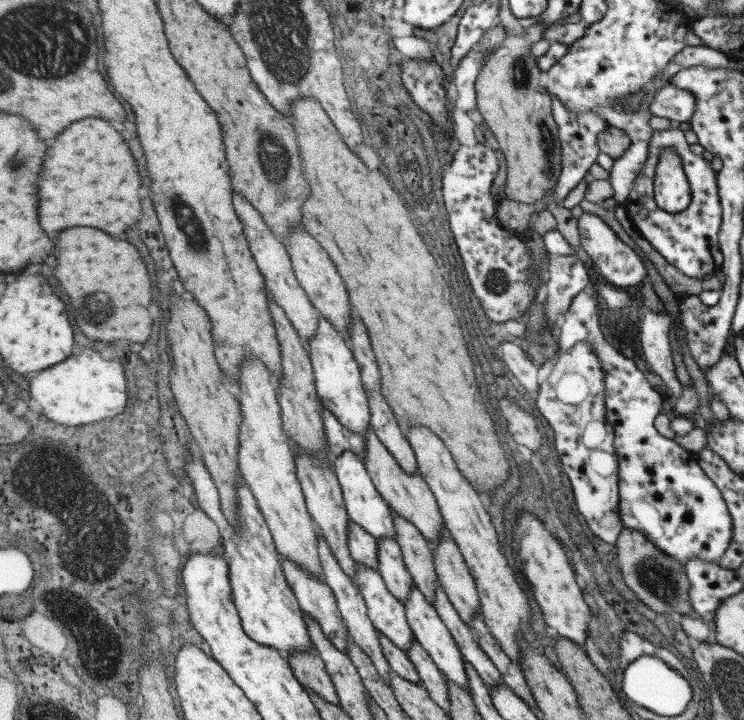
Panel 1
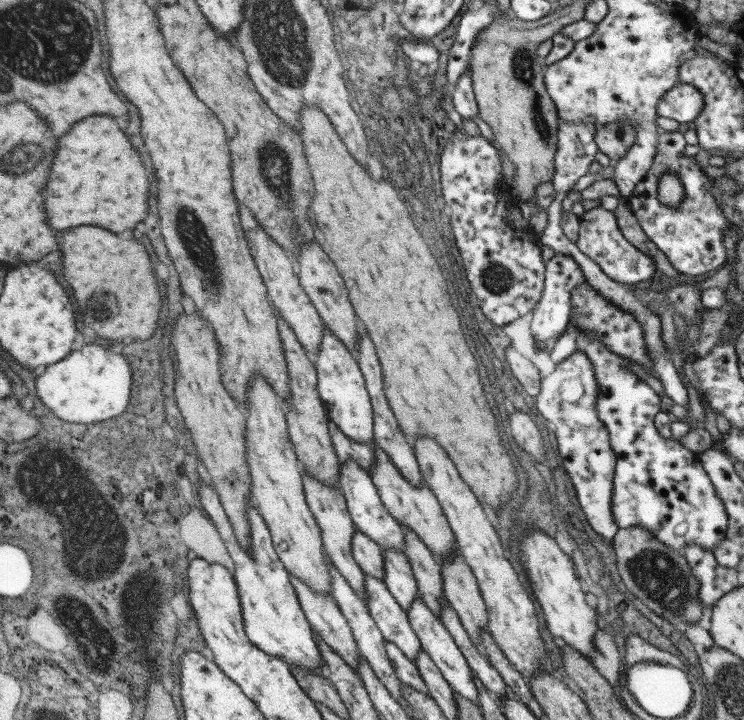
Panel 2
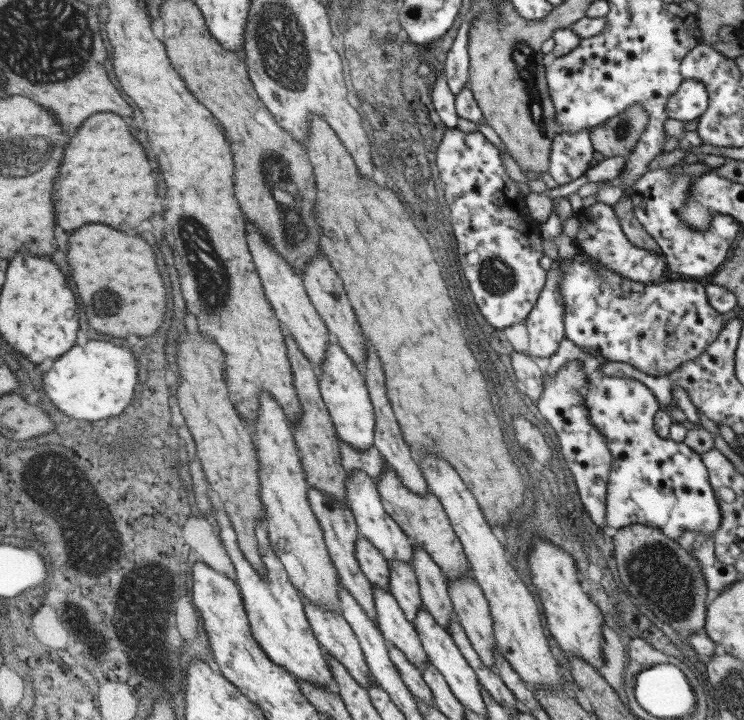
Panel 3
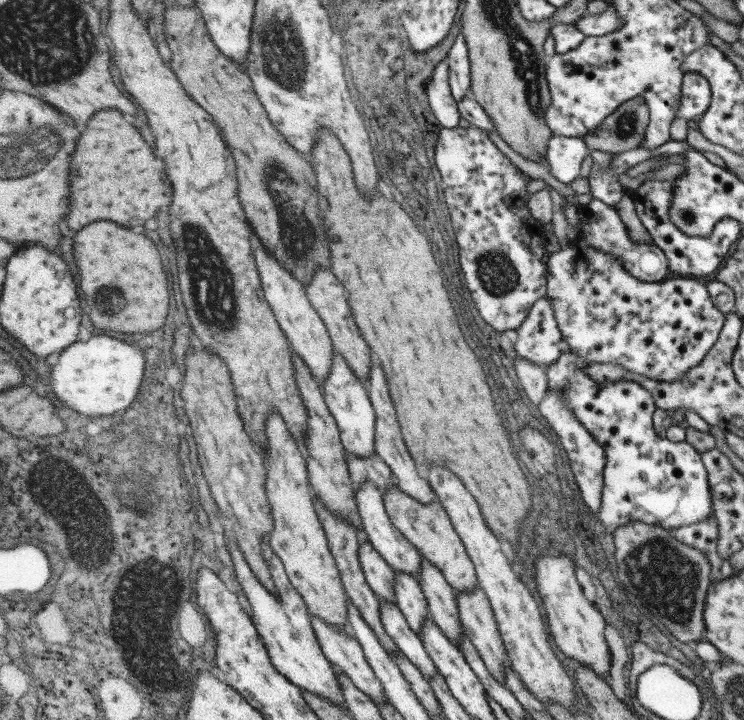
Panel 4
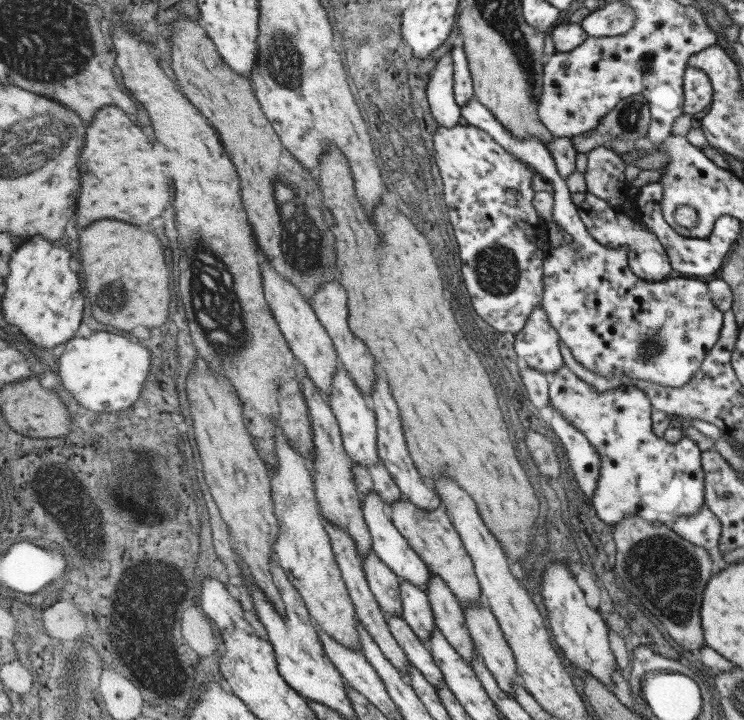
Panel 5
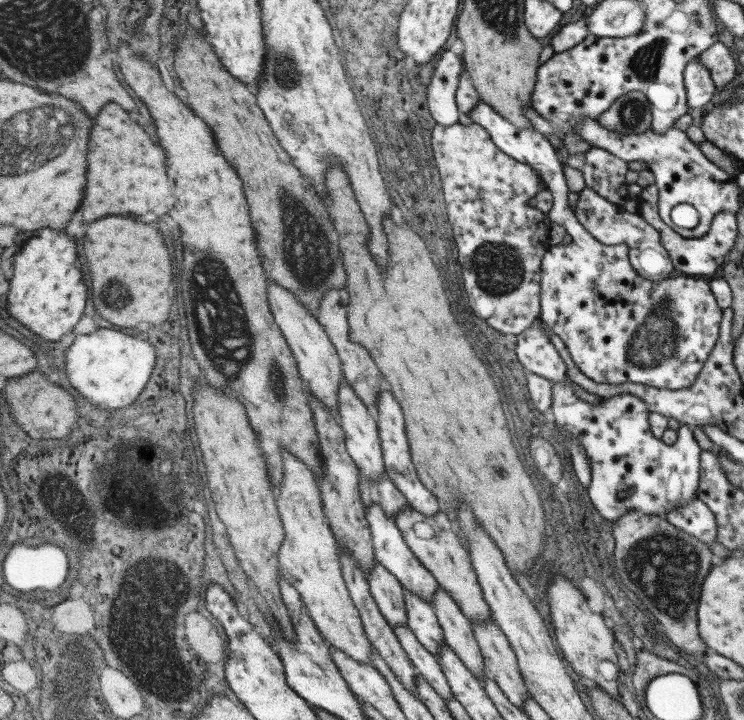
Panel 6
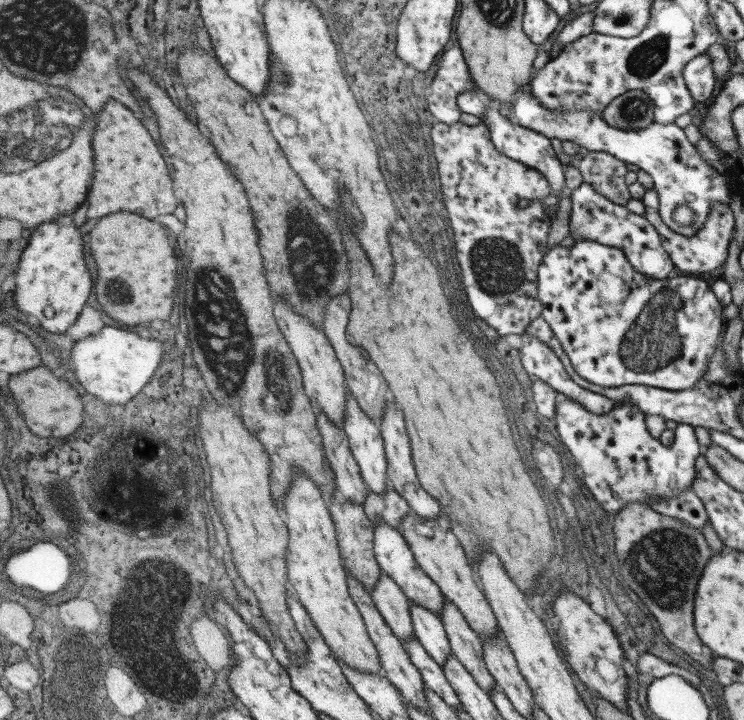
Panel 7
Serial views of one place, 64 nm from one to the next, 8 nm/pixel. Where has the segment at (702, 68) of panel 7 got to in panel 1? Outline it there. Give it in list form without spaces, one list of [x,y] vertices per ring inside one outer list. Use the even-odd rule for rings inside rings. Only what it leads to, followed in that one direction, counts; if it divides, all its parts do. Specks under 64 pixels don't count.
[[[665,86],[659,92],[655,92],[649,104],[651,116],[671,120],[673,124],[683,128],[693,116],[693,110],[695,110],[695,100],[691,98],[691,94],[687,90],[677,90],[671,86]]]

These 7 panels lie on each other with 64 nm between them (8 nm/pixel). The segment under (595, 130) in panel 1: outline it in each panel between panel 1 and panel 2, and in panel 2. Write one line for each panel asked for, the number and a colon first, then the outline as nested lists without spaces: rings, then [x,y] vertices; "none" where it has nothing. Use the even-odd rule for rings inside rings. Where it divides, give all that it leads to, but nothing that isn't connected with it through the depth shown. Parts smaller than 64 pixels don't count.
2: [[[557,116],[557,126],[559,126],[559,130],[557,130],[557,146],[559,146],[559,148],[557,148],[557,152],[555,152],[555,162],[553,162],[553,164],[555,164],[555,172],[553,172],[553,180],[551,180],[553,190],[555,190],[555,200],[547,206],[547,226],[545,226],[545,230],[539,234],[539,244],[551,248],[555,254],[563,254],[563,256],[573,258],[573,262],[579,266],[583,278],[587,280],[587,284],[591,286],[593,292],[599,292],[603,298],[615,302],[621,310],[629,310],[631,314],[635,314],[637,322],[641,324],[647,350],[649,350],[649,354],[651,354],[653,360],[655,360],[653,374],[663,382],[665,394],[667,394],[675,404],[687,406],[687,392],[685,392],[685,386],[681,384],[681,378],[675,374],[675,368],[673,368],[673,364],[671,364],[671,360],[669,360],[669,352],[667,352],[665,344],[661,342],[661,320],[659,320],[659,316],[651,314],[651,312],[635,298],[635,294],[633,294],[631,290],[627,290],[627,288],[621,286],[619,282],[613,282],[611,278],[607,278],[607,276],[601,272],[601,268],[599,268],[589,256],[585,256],[583,252],[579,252],[577,246],[575,246],[573,242],[569,242],[569,240],[563,236],[563,232],[561,232],[561,228],[563,228],[563,226],[561,226],[561,220],[565,218],[565,214],[563,214],[563,210],[561,210],[561,200],[567,196],[567,192],[573,188],[573,184],[575,184],[583,174],[587,174],[589,164],[591,164],[591,162],[595,160],[595,156],[599,154],[599,148],[595,146],[595,140],[593,140],[595,130],[597,130],[597,124],[581,124],[581,122],[571,122],[571,124],[569,124],[567,120],[563,120],[563,118]]]

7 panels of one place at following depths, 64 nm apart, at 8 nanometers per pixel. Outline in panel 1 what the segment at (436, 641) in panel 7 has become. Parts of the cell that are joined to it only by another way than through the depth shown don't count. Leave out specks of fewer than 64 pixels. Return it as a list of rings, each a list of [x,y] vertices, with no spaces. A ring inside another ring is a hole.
[[[393,538],[379,540],[379,574],[383,576],[391,594],[401,604],[405,604],[409,590],[413,586],[413,580],[405,570],[405,564],[401,558],[401,548],[399,548],[397,540],[393,540]]]

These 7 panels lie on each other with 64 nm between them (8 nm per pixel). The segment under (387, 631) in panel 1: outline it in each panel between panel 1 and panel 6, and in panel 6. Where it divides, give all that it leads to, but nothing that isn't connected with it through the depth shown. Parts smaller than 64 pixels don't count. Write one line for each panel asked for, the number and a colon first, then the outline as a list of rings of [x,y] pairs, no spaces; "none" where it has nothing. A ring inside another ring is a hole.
2: [[[365,574],[365,588],[371,616],[383,630],[387,642],[393,642],[411,662],[415,662],[415,656],[421,650],[421,642],[407,620],[407,612],[395,602],[385,580]]]
3: [[[375,586],[375,604],[377,604],[377,620],[379,628],[385,634],[389,646],[397,646],[405,658],[419,670],[427,666],[427,654],[423,652],[419,634],[415,632],[413,624],[405,618],[401,606],[395,602],[389,590]]]
4: [[[381,602],[381,618],[383,618],[383,626],[387,630],[387,634],[391,636],[393,644],[397,646],[397,650],[425,676],[431,678],[435,676],[437,668],[433,666],[431,658],[427,656],[425,648],[423,648],[423,640],[419,638],[417,632],[413,632],[405,620],[405,616],[401,614],[399,606],[395,606],[393,602]]]
5: [[[387,616],[387,620],[389,620],[389,626],[391,626],[391,636],[395,638],[399,648],[407,656],[409,664],[415,666],[429,684],[439,688],[445,680],[443,680],[441,670],[433,662],[433,656],[427,650],[427,646],[413,634],[409,624],[401,616]]]
6: [[[395,626],[393,628],[399,644],[401,644],[401,650],[405,650],[407,658],[411,660],[415,672],[419,676],[425,678],[425,682],[443,698],[443,700],[451,700],[453,698],[453,692],[447,684],[447,678],[445,674],[441,672],[439,668],[439,662],[435,658],[435,654],[431,654],[429,650],[425,650],[421,646],[421,642],[415,638],[415,634],[407,628],[407,626]]]

